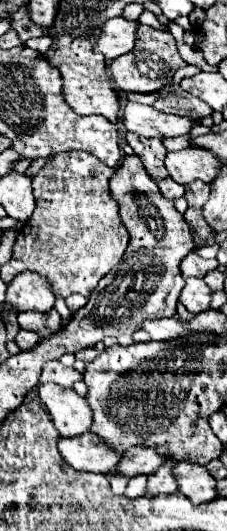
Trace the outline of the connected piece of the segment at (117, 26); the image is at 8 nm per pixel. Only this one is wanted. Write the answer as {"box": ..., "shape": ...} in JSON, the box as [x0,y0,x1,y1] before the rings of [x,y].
{"box":[93,17,137,59],"shape":[[[113,17],[105,21],[101,27],[101,35],[93,45],[95,53],[105,55],[105,59],[115,59],[119,55],[125,55],[135,45],[135,31],[137,21],[127,21],[123,17]]]}

